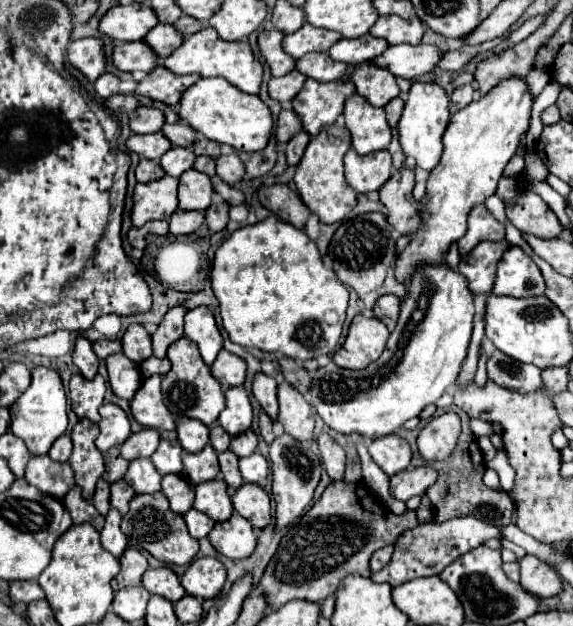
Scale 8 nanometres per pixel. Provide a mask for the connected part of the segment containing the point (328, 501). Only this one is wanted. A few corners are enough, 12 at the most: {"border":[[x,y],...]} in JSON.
{"border":[[332,481],[260,579],[270,609],[322,603],[370,555],[418,527],[372,519],[364,485]]}

